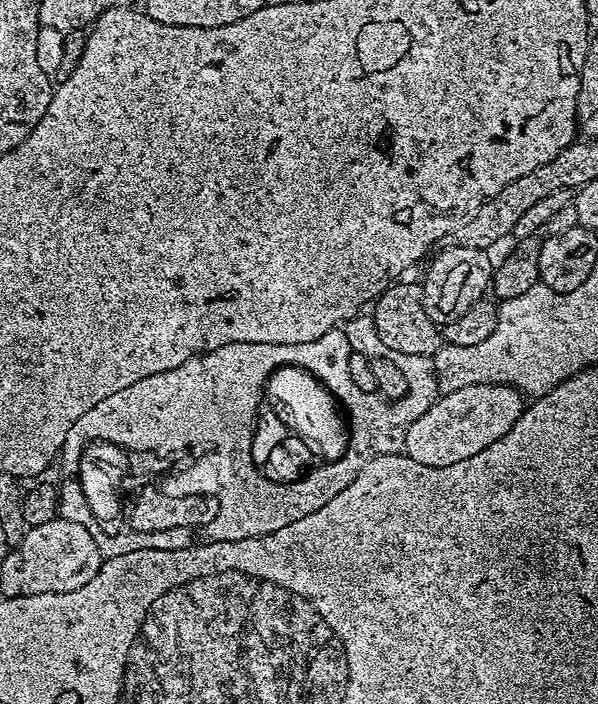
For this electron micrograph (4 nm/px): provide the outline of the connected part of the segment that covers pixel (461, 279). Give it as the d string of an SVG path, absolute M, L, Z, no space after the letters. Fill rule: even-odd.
M441 247L436 257L432 260L432 265L428 268L428 273L422 279L420 297L422 306L426 314L437 326L451 324L458 314L466 314L474 302L485 299L492 283L493 261L488 261L489 253L478 248L453 248Z

